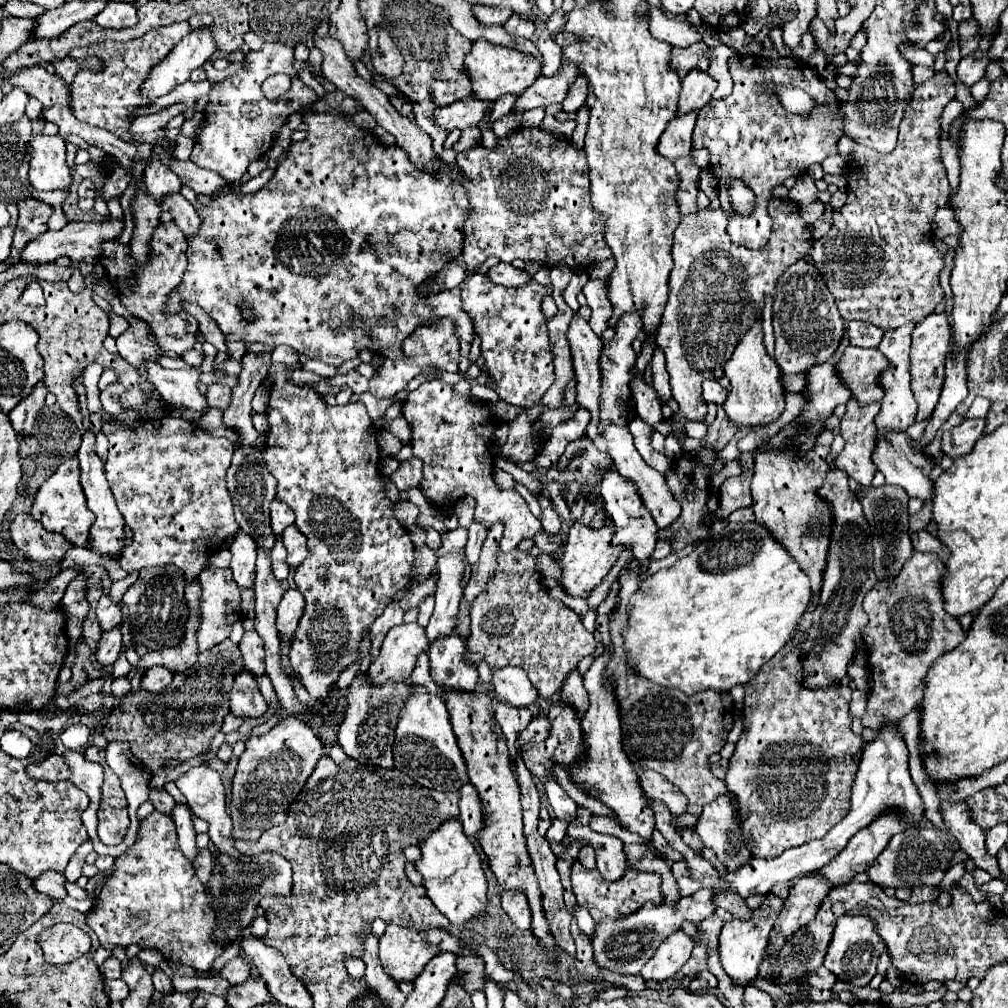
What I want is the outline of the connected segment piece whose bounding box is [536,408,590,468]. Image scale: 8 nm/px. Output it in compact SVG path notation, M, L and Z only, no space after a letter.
M580 408L576 412L576 418L572 418L572 422L566 422L564 426L560 426L560 430L556 430L556 434L552 434L552 442L548 442L548 454L544 454L544 458L540 458L536 466L540 468L558 466L558 460L564 454L566 446L578 438L584 438L588 424L590 424L590 414L588 410Z

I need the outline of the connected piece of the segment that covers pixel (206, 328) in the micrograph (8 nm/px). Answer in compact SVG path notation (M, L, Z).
M186 306L186 312L198 318L200 334L204 336L204 340L210 342L210 344L214 344L220 352L226 352L226 354L228 354L228 346L226 346L224 334L220 332L218 324L216 324L212 318L208 318L208 314L204 314L204 310L200 310L200 306Z

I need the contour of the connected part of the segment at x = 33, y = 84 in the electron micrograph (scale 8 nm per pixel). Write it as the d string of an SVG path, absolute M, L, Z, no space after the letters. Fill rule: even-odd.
M44 66L24 68L14 76L6 76L6 84L28 90L28 94L36 96L44 106L54 106L54 104L68 106L70 104L68 84L58 74L50 74Z

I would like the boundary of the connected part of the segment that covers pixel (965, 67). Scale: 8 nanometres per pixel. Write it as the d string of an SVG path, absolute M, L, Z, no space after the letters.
M974 52L966 58L960 60L958 68L956 68L956 78L966 84L968 88L972 88L986 72L986 66L988 66L988 54L986 52Z

